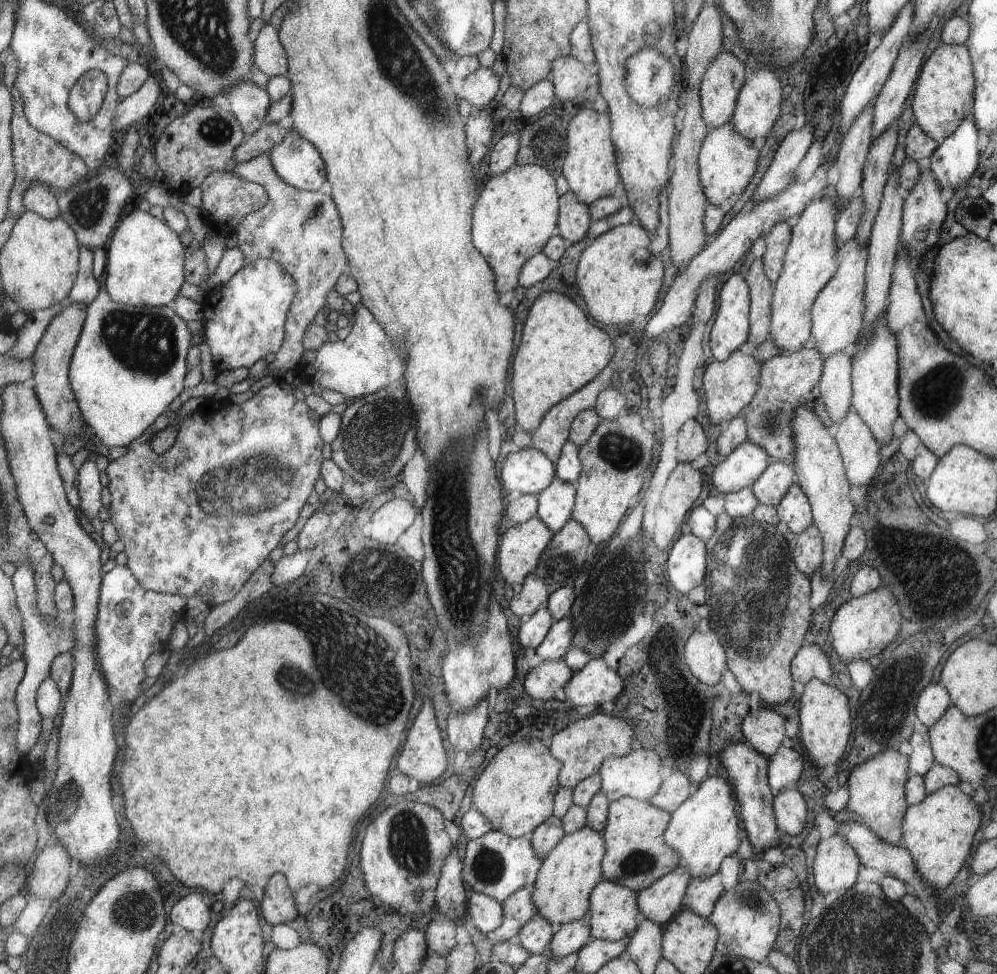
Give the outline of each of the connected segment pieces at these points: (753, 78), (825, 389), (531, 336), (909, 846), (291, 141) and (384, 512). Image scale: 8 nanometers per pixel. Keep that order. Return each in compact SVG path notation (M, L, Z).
M757 66L751 70L749 80L741 86L735 102L735 110L731 116L731 126L745 136L747 140L753 140L755 136L769 136L769 128L773 126L775 118L779 116L779 104L781 104L781 82L777 74L771 70L771 66Z
M849 352L833 354L833 358L823 360L823 376L819 382L821 388L821 400L823 408L839 426L847 412L851 410L851 398L853 398L853 382L851 382L851 358Z
M559 292L543 294L529 312L523 340L519 342L519 350L513 360L511 382L519 428L535 434L545 422L545 416L557 404L573 398L579 390L589 386L611 364L613 356L615 344L611 336L587 318L573 298Z
M909 776L905 782L907 812L901 822L901 848L909 850L917 864L917 874L931 888L931 892L947 888L959 868L971 854L973 834L979 828L979 804L973 804L959 786L943 786L941 790L927 794L923 776Z
M295 130L269 152L269 158L273 158L277 174L281 174L289 186L319 192L319 188L329 182L327 166L317 146Z
M413 498L409 500L393 500L385 504L377 514L373 516L373 538L385 544L395 544L403 532L407 532L417 516L421 516L421 508L413 506Z

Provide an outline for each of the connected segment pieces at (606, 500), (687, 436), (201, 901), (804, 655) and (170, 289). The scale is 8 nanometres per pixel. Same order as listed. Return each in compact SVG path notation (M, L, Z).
M613 386L601 394L595 410L601 414L603 424L581 448L583 472L577 482L579 492L573 520L581 522L585 530L589 530L589 536L595 544L607 542L621 528L625 514L631 512L629 504L641 492L645 478L651 476L651 468L655 468L661 454L661 446L647 430L645 418L637 412L629 414L627 406L629 398L619 386Z
M689 420L683 424L677 436L677 462L689 464L701 454L707 452L707 434L697 420Z
M201 892L187 894L173 906L171 920L173 924L183 926L183 930L207 930L211 924L211 908L207 904L207 898L203 898Z
M805 646L797 658L793 658L793 680L799 682L799 686L805 686L809 680L827 682L829 676L831 668L819 646Z
M133 210L121 220L113 234L111 246L105 254L107 282L105 290L123 306L137 308L169 308L179 298L179 290L185 284L185 246L177 230L149 212Z

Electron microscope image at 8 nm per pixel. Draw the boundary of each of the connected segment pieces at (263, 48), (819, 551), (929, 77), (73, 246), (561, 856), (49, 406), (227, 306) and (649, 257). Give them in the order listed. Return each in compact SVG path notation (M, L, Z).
M265 24L255 42L255 66L269 78L289 74L289 54L281 42L281 30Z
M807 526L801 534L795 534L791 530L787 530L783 534L783 538L789 544L797 570L801 570L803 574L809 574L809 576L823 562L823 536L819 536L819 534L821 534L821 530L817 530L817 526Z
M949 16L939 32L941 40L939 46L929 54L929 58L923 62L919 76L915 80L913 96L911 96L911 110L915 124L933 140L939 144L949 138L957 126L965 118L973 114L973 90L975 90L975 78L973 78L973 66L971 56L965 46L969 38L969 24L967 20L959 16Z
M27 212L17 220L9 242L1 252L1 274L9 292L7 298L19 302L19 306L31 314L57 304L67 304L81 272L81 250L83 244L77 230L73 230L63 216L49 220L37 212Z
M585 826L583 830L569 834L561 840L561 844L551 850L545 858L537 884L533 886L533 902L539 914L551 924L573 924L589 916L591 912L591 894L593 890L605 880L603 874L603 860L607 856L607 842L605 834L597 832L595 828Z
M67 304L67 308L51 322L51 326L47 328L43 340L37 346L37 354L33 356L35 360L35 392L41 398L41 406L45 410L45 414L49 416L49 422L53 424L53 430L63 434L63 438L69 436L83 436L83 426L87 430L87 420L81 412L81 404L77 402L77 394L73 390L73 382L71 382L71 362L73 362L73 354L77 350L77 344L81 342L81 334L85 328L85 320L87 320L87 308L81 308L77 304Z
M259 260L253 266L245 266L227 286L223 286L221 290L209 292L203 302L203 310L205 310L203 330L213 352L213 362L217 372L237 370L243 366L251 370L253 364L263 360L267 354L277 354L283 348L287 338L289 310L295 302L295 294L297 294L295 278L279 262L273 262L273 260Z
M639 222L619 226L589 242L577 264L577 288L583 292L591 318L601 324L631 324L655 310L663 288L665 266L651 250L651 234Z

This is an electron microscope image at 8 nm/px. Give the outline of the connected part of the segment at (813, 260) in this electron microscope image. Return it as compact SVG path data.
M859 196L845 208L835 206L827 198L817 198L791 224L791 242L783 260L783 270L773 284L773 298L769 304L769 338L785 354L803 350L811 336L811 308L821 290L837 272L837 248L855 236L859 218L863 216L863 200Z

